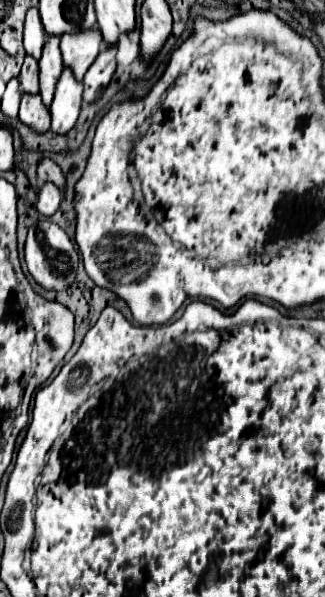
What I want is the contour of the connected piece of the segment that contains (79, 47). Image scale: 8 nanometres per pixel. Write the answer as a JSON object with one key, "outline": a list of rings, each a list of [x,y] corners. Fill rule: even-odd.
{"outline":[[[98,29],[80,31],[76,35],[64,35],[60,41],[60,51],[64,65],[76,75],[76,79],[82,81],[84,71],[94,63],[96,55],[100,53],[102,39]]]}

